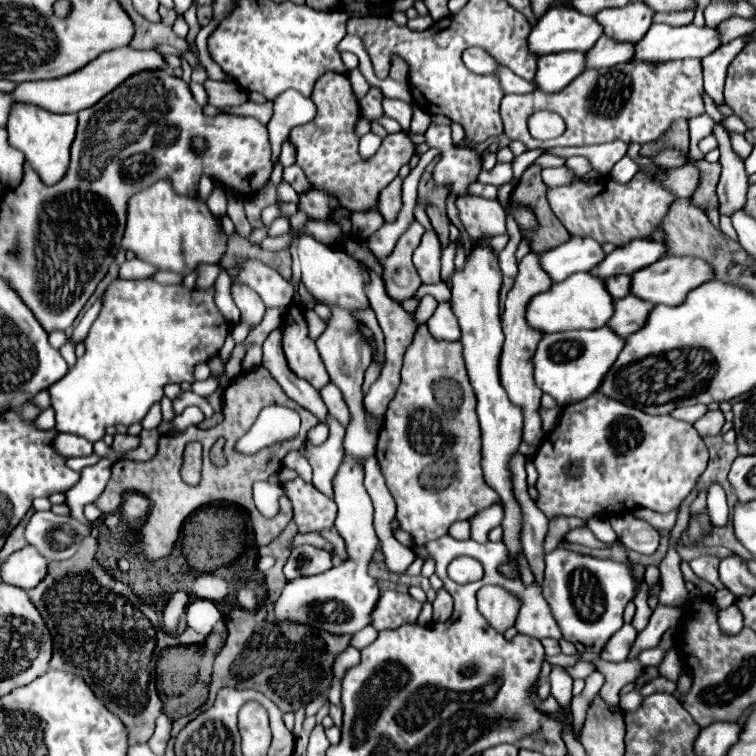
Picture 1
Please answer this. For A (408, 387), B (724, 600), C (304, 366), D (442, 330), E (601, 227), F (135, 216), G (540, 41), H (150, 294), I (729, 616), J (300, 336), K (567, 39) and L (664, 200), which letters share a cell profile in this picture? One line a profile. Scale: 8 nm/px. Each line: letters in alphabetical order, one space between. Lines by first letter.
A
B
C J
D
E L
F
G K
H
I

